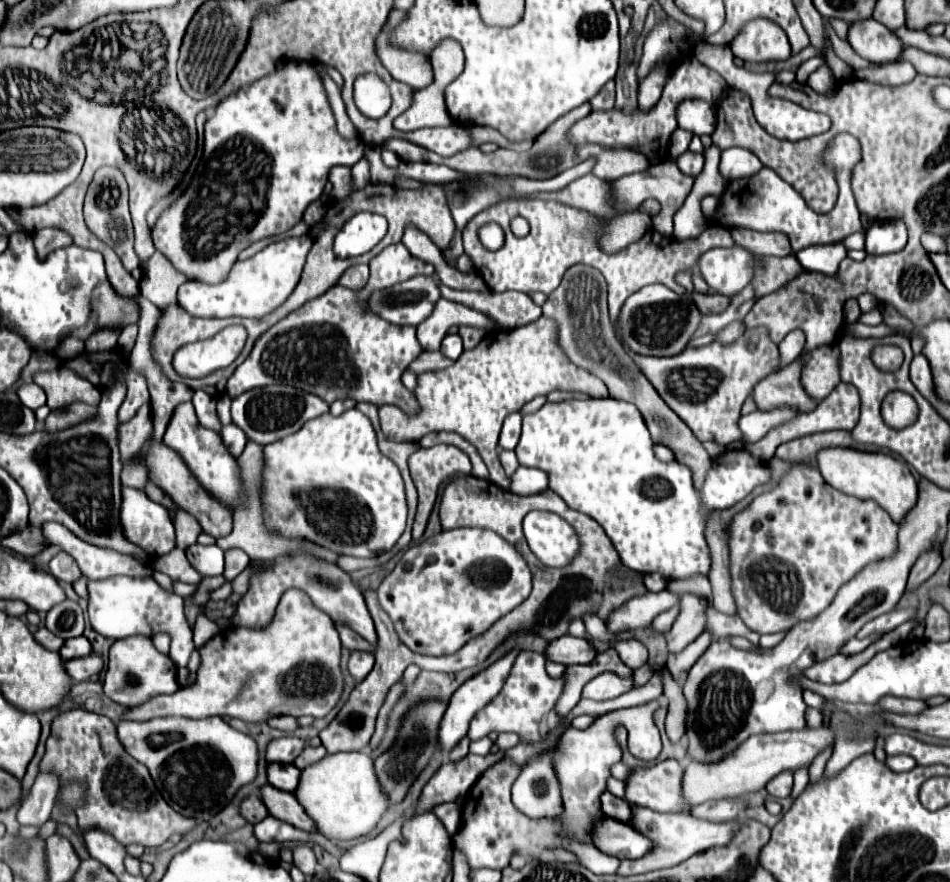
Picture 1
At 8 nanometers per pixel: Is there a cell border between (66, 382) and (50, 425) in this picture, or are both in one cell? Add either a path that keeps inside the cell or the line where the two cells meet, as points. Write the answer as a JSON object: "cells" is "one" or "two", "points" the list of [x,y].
{"cells":"two","points":[[51,412],[56,412],[57,410],[62,410],[66,407],[69,407],[70,405],[78,403],[86,404],[87,406],[96,408]]}

